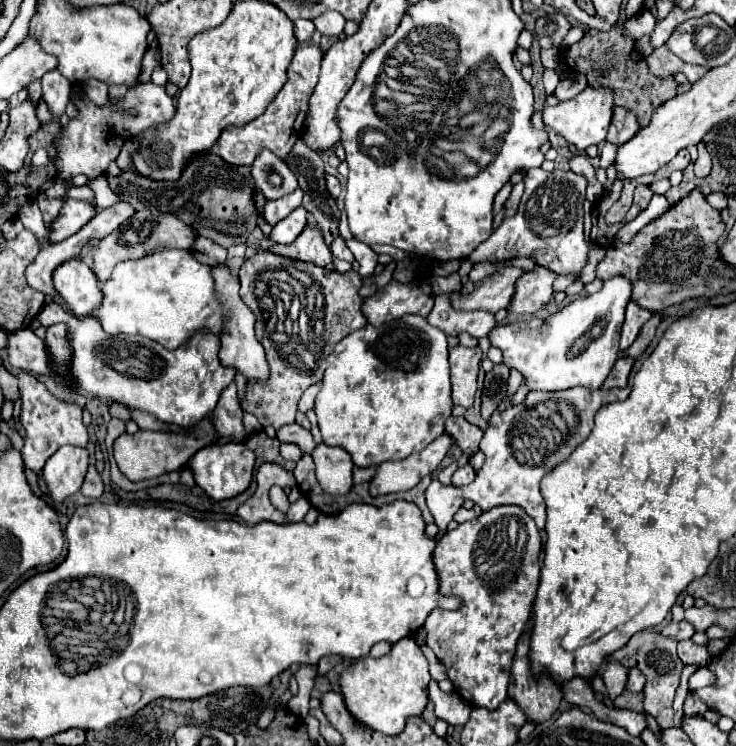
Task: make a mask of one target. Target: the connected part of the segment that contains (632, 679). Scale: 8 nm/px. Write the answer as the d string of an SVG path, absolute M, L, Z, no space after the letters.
M630 668L628 670L628 684L626 684L626 688L630 692L640 692L644 688L644 674L640 670L636 670L636 668Z

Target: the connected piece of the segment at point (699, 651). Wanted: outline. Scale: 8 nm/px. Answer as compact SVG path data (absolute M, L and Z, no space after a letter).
M692 640L678 642L678 656L684 664L698 664L698 666L708 666L710 664L710 654L704 646L696 646Z

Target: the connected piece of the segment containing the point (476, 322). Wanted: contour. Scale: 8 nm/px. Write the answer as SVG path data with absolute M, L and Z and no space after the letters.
M448 294L436 296L436 304L428 316L432 326L442 328L448 336L460 336L462 332L468 332L474 338L486 336L496 320L494 314L490 312L458 312L450 306L450 300L446 298Z

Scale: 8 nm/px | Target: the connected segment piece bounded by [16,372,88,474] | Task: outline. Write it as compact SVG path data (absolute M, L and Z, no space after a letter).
M20 372L16 378L18 378L18 386L20 386L20 396L22 396L20 426L24 428L24 434L26 434L24 448L22 448L22 458L24 458L26 468L40 474L46 460L64 444L86 448L88 430L82 422L82 406L78 406L74 402L58 400L52 392L46 390L46 386L40 380L36 380L28 372Z

